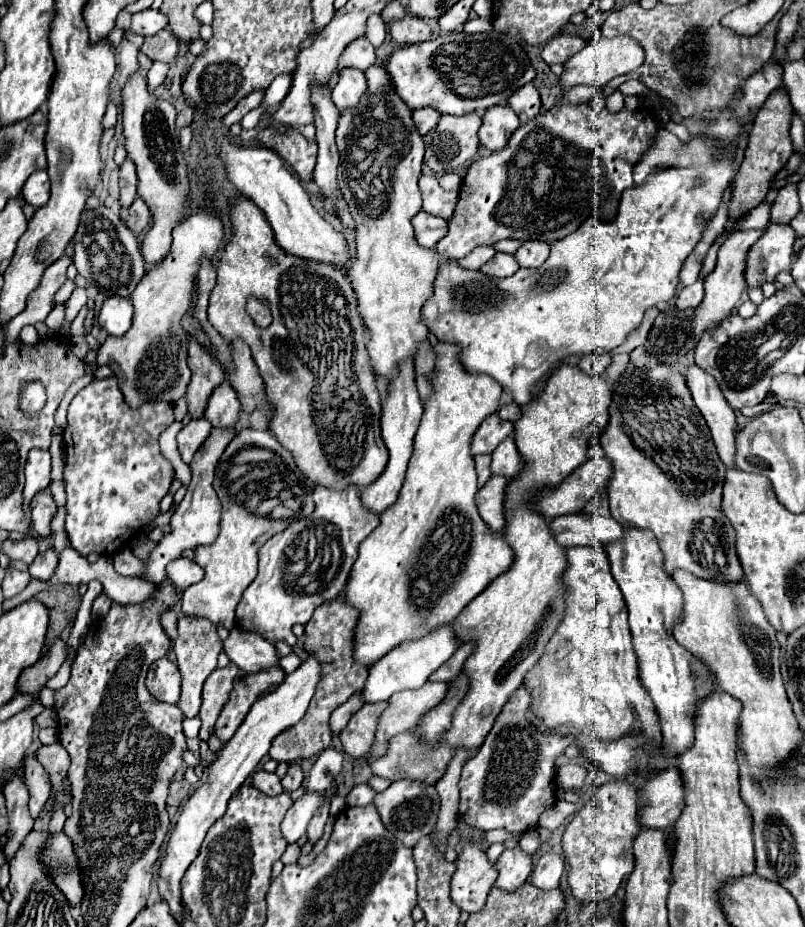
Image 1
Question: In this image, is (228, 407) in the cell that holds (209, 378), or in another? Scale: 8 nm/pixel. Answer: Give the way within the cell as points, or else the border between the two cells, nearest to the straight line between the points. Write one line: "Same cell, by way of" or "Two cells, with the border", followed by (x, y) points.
Two cells, with the border (203, 415), (209, 395), (227, 379)

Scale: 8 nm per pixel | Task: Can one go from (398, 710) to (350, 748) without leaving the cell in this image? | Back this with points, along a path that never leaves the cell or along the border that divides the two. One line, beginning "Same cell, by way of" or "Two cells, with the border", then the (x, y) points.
Two cells, with the border (365, 759), (374, 745), (378, 722), (384, 710), (389, 706), (388, 701)

